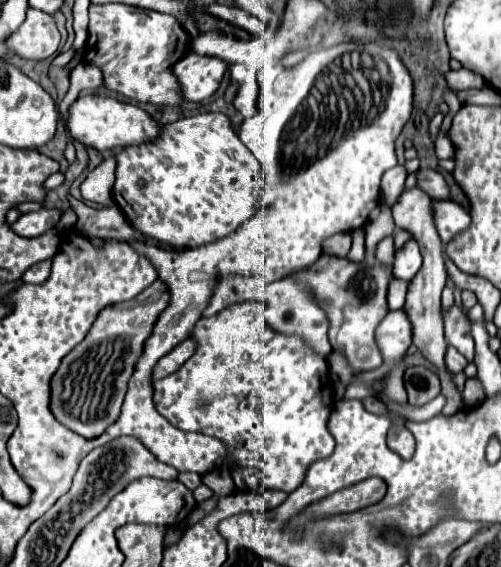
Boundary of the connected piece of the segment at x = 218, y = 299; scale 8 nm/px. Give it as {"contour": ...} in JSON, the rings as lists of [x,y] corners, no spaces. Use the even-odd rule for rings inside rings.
{"contour":[[[233,276],[233,278],[225,278],[221,280],[221,284],[217,284],[215,294],[209,302],[209,306],[205,308],[203,316],[213,316],[217,312],[221,312],[223,308],[235,304],[235,302],[261,302],[263,304],[263,296],[265,296],[265,278],[263,276]]]}

